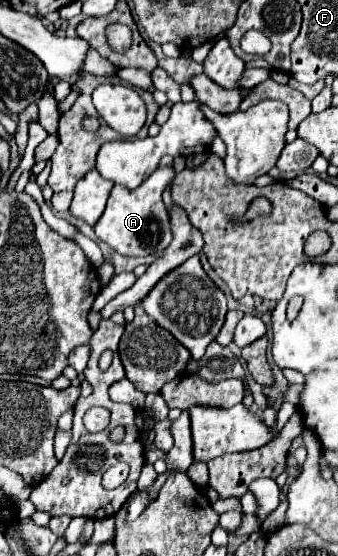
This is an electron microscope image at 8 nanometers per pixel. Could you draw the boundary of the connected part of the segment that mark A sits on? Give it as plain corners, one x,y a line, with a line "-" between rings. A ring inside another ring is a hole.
158,167
140,187
126,189
122,185
114,185
106,211
94,225
96,235
106,241
114,251
128,257
144,257
144,255
160,255
168,243
172,241
172,229
170,229
170,217
168,209
162,203
164,189
174,179
174,167

